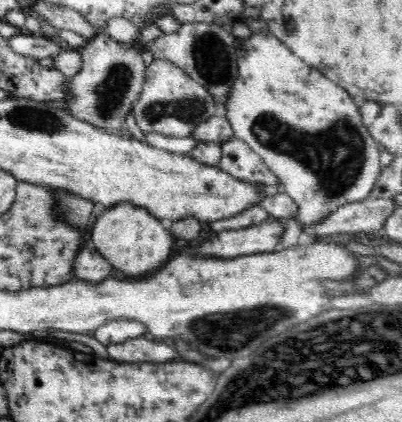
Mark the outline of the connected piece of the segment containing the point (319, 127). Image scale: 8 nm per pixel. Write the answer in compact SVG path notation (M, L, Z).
M254 33L238 41L236 50L239 76L231 90L224 111L221 112L232 125L235 137L256 151L268 168L274 172L288 193L298 205L295 218L300 224L318 224L342 206L361 202L370 198L383 166L380 164L379 144L370 135L363 123L359 102L348 90L312 70L308 62L300 62L292 54L284 38L276 38L270 33Z

